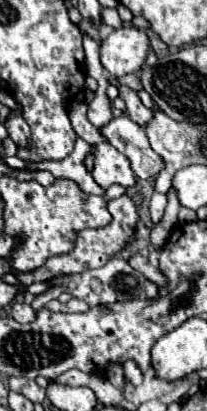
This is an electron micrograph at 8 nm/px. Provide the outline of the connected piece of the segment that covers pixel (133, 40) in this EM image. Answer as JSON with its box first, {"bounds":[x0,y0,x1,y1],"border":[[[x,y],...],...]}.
{"bounds":[101,26,151,76],"border":[[[123,26],[113,30],[101,44],[101,64],[111,76],[125,76],[139,72],[151,50],[145,30],[135,26]]]}

